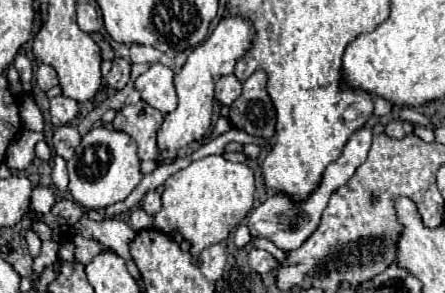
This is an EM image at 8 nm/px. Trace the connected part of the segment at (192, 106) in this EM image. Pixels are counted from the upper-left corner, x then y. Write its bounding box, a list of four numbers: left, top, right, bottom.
[156,16,254,164]

